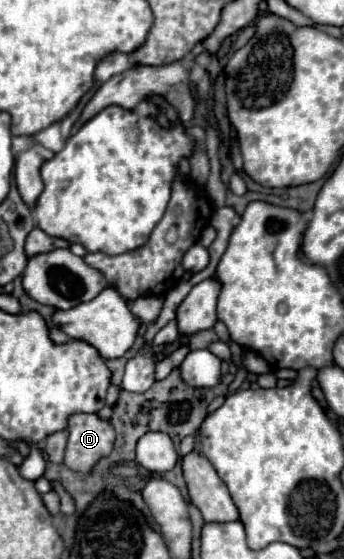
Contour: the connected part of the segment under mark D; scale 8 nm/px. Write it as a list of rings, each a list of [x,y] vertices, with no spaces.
[[[72,413],[68,417],[66,431],[68,431],[68,443],[64,451],[64,465],[78,477],[88,477],[94,465],[112,453],[114,439],[116,439],[114,427],[110,419],[102,419],[98,417],[98,413]]]

